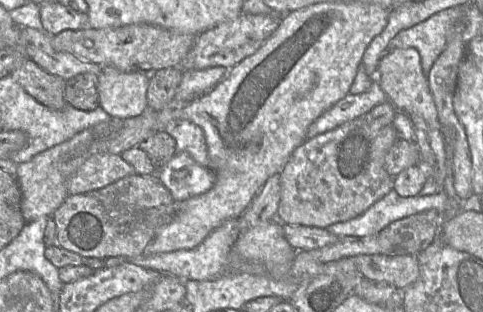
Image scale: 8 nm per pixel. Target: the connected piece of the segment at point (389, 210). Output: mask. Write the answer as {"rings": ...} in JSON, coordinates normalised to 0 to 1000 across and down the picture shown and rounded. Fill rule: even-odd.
{"rings":[[[892,567],[884,574],[880,590],[876,593],[876,603],[867,615],[867,625],[861,628],[830,631],[814,603],[814,609],[810,609],[799,628],[776,647],[762,673],[758,673],[747,689],[720,708],[700,712],[692,721],[677,728],[675,734],[698,760],[774,756],[783,753],[789,737],[793,737],[812,712],[863,683],[903,670],[919,689],[925,683],[925,670],[930,667],[930,638],[917,612],[907,612],[909,599],[901,577]]]}

